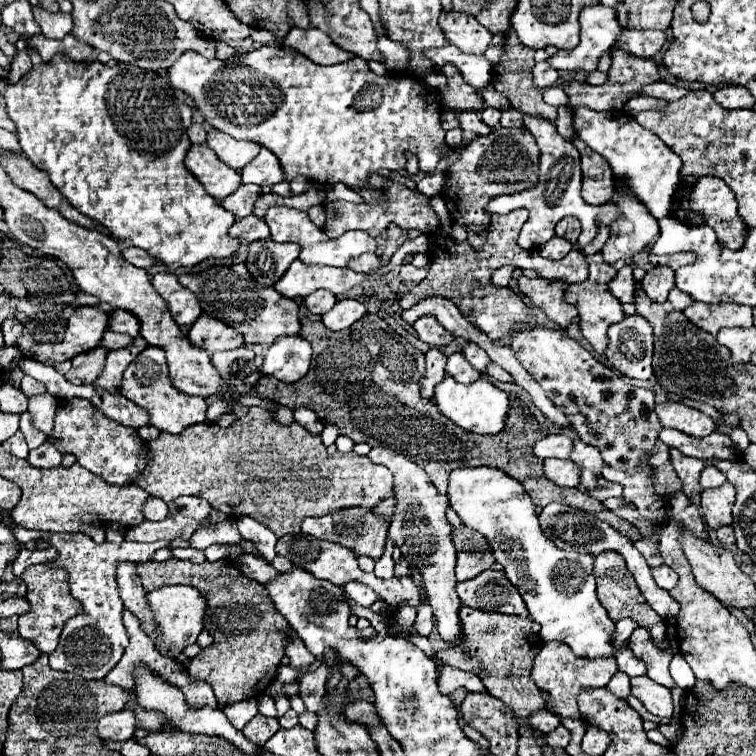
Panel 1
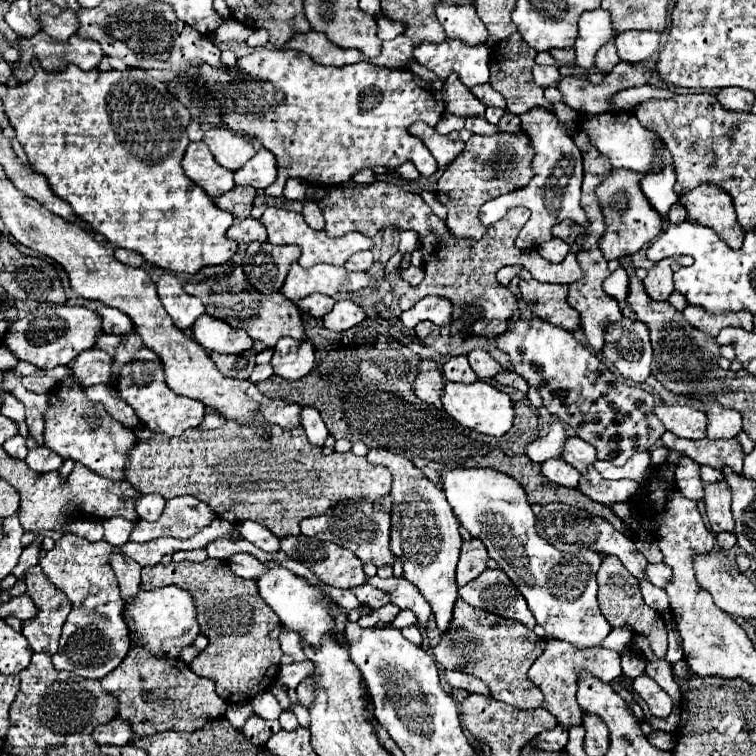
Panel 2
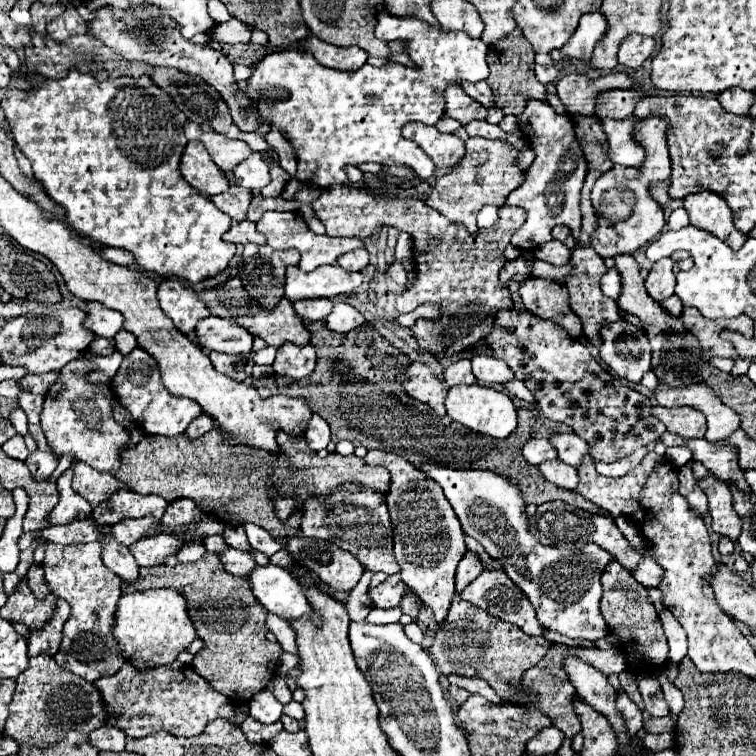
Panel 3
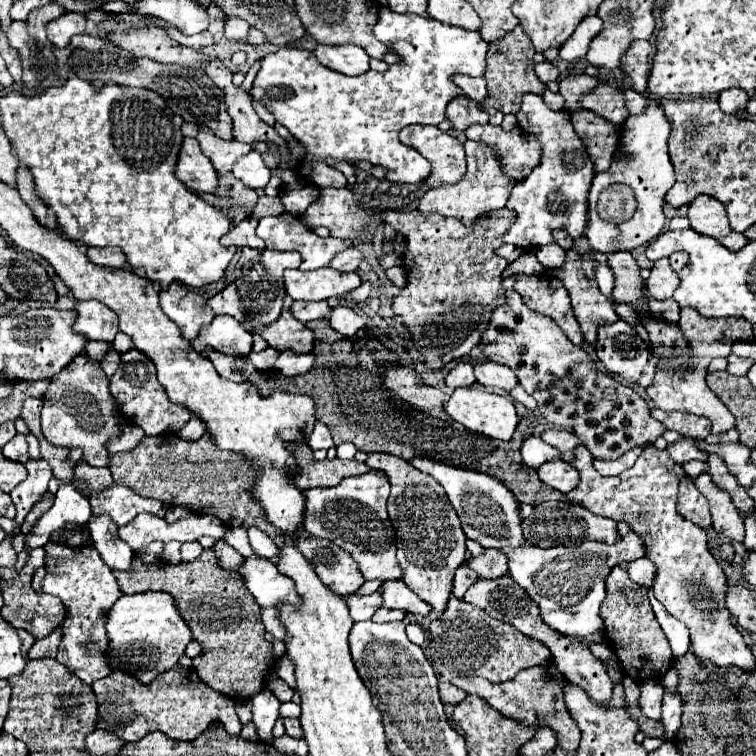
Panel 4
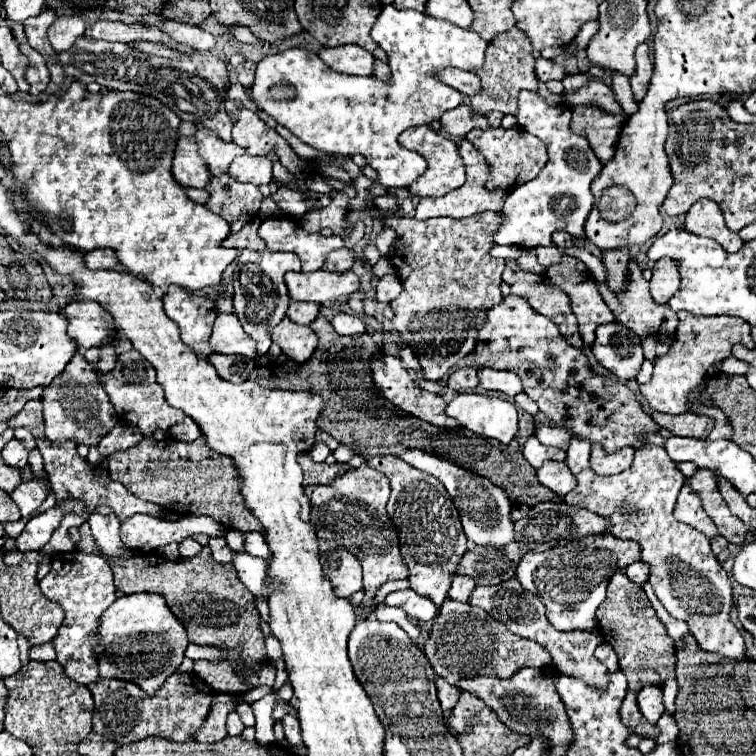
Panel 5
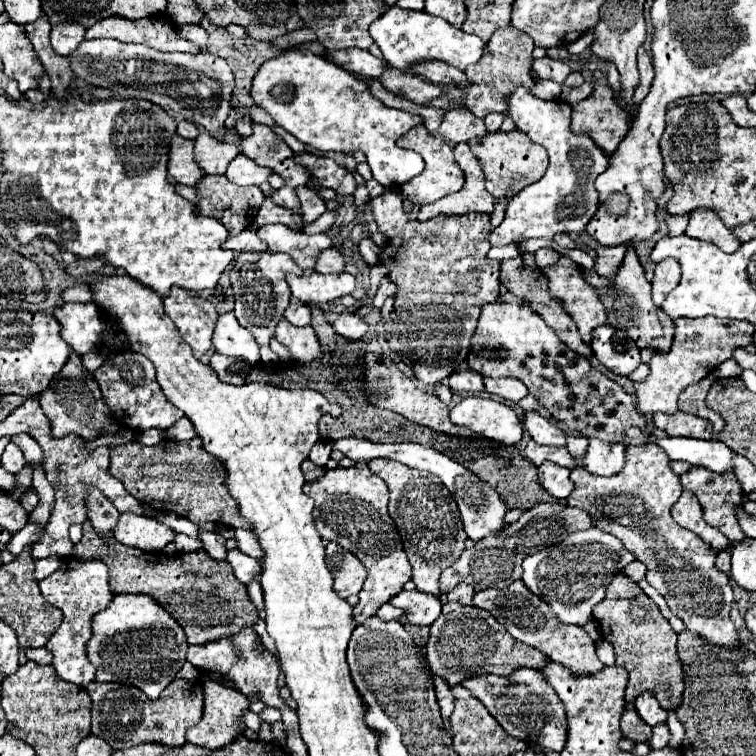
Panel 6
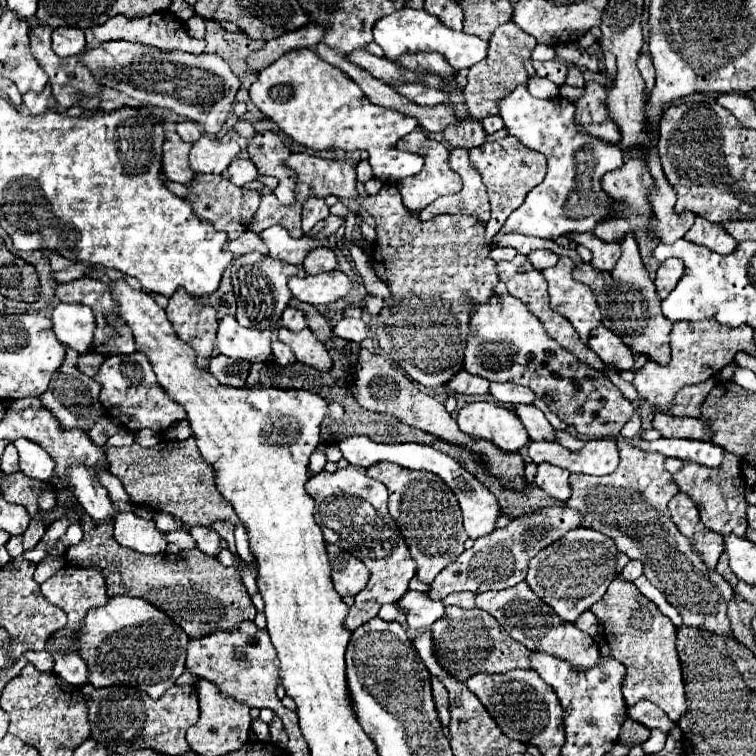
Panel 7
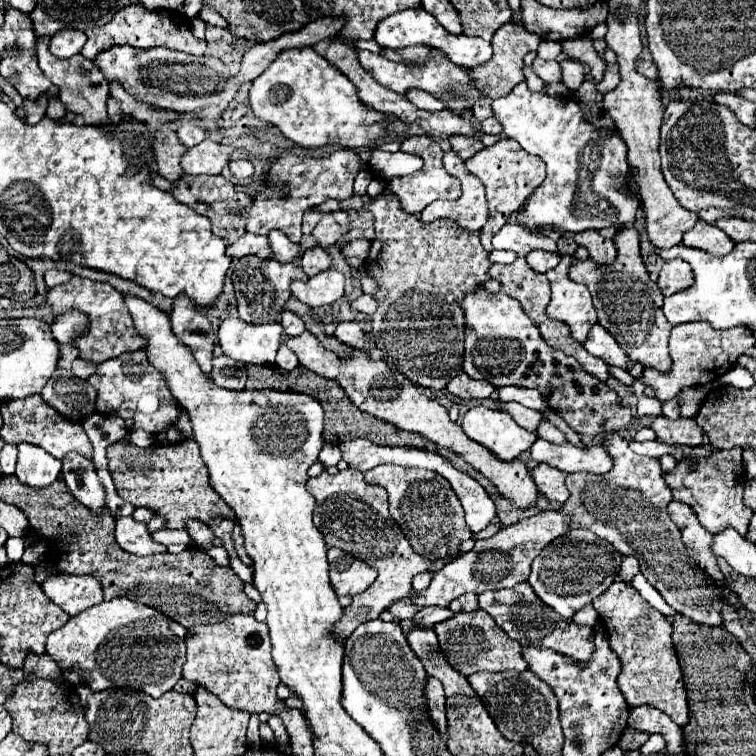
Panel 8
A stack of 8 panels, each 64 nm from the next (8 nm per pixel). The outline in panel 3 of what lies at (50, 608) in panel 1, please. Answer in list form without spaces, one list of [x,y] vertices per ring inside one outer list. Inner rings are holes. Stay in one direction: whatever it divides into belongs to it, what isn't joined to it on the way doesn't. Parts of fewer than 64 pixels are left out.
[[[30,566],[28,570],[28,588],[32,590],[32,594],[36,594],[36,598],[48,598],[48,596],[54,596],[50,592],[50,588],[46,586],[46,580],[44,580],[44,570],[42,566]],[[56,598],[56,608],[52,612],[52,618],[42,626],[30,630],[28,636],[28,656],[38,656],[38,654],[48,654],[54,656],[60,640],[62,640],[62,626],[68,620],[70,606],[62,598]]]

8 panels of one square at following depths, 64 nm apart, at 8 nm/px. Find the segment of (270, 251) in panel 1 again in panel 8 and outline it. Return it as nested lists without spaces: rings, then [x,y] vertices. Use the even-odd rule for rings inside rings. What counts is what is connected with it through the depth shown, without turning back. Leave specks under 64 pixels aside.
[[[244,256],[232,262],[232,284],[238,300],[238,316],[250,324],[276,322],[284,310],[286,300],[290,298],[290,280],[308,280],[304,270],[298,264],[280,264],[276,260],[262,260],[258,256]]]

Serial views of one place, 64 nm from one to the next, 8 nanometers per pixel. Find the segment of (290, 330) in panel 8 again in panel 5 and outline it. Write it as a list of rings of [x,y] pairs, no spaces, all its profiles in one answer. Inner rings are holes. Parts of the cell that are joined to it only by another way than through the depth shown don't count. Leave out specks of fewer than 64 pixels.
[[[290,302],[290,308],[286,314],[296,324],[310,324],[320,314],[320,308],[322,306],[316,302]]]

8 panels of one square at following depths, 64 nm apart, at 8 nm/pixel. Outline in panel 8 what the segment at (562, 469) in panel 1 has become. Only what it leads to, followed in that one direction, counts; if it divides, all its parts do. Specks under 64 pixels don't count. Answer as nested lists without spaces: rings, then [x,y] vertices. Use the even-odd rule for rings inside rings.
[[[538,464],[532,470],[532,478],[538,484],[538,490],[548,498],[548,500],[556,500],[556,502],[566,502],[570,498],[570,492],[564,484],[568,474],[560,472],[558,468],[552,468],[548,464]]]

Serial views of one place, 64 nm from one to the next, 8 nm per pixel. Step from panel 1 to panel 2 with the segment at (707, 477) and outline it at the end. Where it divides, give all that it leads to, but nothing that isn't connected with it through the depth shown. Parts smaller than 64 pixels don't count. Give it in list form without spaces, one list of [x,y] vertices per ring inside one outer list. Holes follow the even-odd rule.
[[[702,466],[700,470],[700,478],[704,484],[712,484],[712,482],[722,482],[724,480],[724,474],[716,468],[710,468],[710,466]]]

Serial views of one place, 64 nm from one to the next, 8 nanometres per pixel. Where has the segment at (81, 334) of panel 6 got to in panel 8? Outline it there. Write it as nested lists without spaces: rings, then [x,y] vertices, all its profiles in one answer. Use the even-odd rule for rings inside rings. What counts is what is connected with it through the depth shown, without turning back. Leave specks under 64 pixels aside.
[[[74,308],[58,314],[52,324],[52,336],[56,338],[58,344],[74,346],[76,334],[80,336],[80,334],[84,334],[84,330],[88,330],[88,314],[74,310]]]

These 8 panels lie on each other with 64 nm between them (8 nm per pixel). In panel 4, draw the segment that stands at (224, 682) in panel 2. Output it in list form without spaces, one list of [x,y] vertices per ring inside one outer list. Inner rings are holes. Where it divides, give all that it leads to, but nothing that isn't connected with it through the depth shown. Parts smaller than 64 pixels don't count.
[[[204,550],[194,562],[180,562],[176,566],[166,562],[140,564],[134,558],[132,574],[114,574],[124,594],[160,590],[176,596],[180,614],[184,614],[194,640],[202,646],[202,654],[192,660],[192,666],[210,688],[234,702],[244,702],[266,688],[268,676],[276,668],[276,658],[272,642],[264,636],[260,606],[252,594],[248,594],[244,578],[220,568],[212,550]]]

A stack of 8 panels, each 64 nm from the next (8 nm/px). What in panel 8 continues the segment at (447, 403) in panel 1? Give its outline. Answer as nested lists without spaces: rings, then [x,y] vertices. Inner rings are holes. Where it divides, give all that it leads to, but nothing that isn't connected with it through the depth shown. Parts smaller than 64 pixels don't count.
[[[486,406],[470,408],[462,416],[460,426],[468,438],[490,448],[506,462],[518,458],[520,452],[528,450],[536,440],[536,434],[518,426],[508,412],[492,410]]]

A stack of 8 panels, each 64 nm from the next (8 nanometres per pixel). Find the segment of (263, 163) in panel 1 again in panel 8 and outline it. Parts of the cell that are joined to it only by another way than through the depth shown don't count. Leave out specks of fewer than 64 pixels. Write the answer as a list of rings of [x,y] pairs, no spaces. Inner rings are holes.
[[[232,160],[230,162],[230,172],[236,180],[248,180],[254,174],[254,166],[250,160]]]

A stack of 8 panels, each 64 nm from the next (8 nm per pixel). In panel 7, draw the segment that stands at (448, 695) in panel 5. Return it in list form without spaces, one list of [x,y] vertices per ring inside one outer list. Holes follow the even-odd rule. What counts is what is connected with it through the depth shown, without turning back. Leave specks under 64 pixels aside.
[[[432,676],[432,694],[434,694],[434,704],[436,704],[436,710],[438,710],[438,716],[440,716],[440,722],[444,728],[448,728],[448,722],[450,722],[450,700],[448,700],[448,690],[444,688],[444,684]]]

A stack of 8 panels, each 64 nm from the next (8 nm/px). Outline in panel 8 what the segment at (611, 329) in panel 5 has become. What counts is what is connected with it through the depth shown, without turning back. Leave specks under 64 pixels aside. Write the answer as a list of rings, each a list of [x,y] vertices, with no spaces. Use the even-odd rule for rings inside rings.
[[[600,324],[592,326],[586,342],[584,342],[584,348],[602,358],[608,366],[618,366],[618,368],[628,368],[628,354],[624,354],[624,350],[618,346],[618,342],[612,338],[612,334],[608,334],[608,330],[604,330]]]

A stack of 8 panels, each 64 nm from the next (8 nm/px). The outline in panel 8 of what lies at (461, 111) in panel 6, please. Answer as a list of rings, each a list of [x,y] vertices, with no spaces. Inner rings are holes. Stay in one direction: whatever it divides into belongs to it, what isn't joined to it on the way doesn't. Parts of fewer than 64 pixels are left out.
[[[452,134],[452,136],[448,136],[448,140],[450,140],[452,150],[456,150],[462,160],[470,158],[472,154],[476,154],[478,150],[484,148],[484,144],[476,136],[470,138],[470,136],[464,136],[464,134]]]

